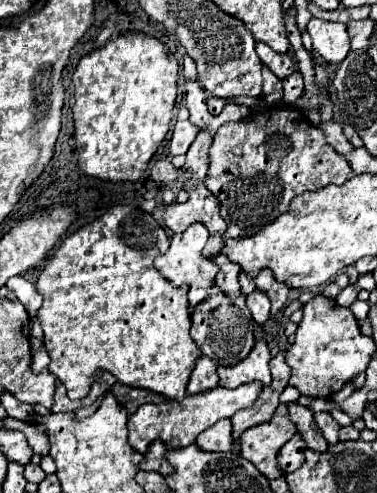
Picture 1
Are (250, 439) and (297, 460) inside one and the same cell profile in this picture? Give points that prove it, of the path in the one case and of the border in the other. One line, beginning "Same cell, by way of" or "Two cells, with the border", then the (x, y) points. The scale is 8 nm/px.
Two cells, with the border (282, 475), (281, 469), (278, 467), (277, 464), (278, 453), (281, 451), (281, 448), (297, 433)

